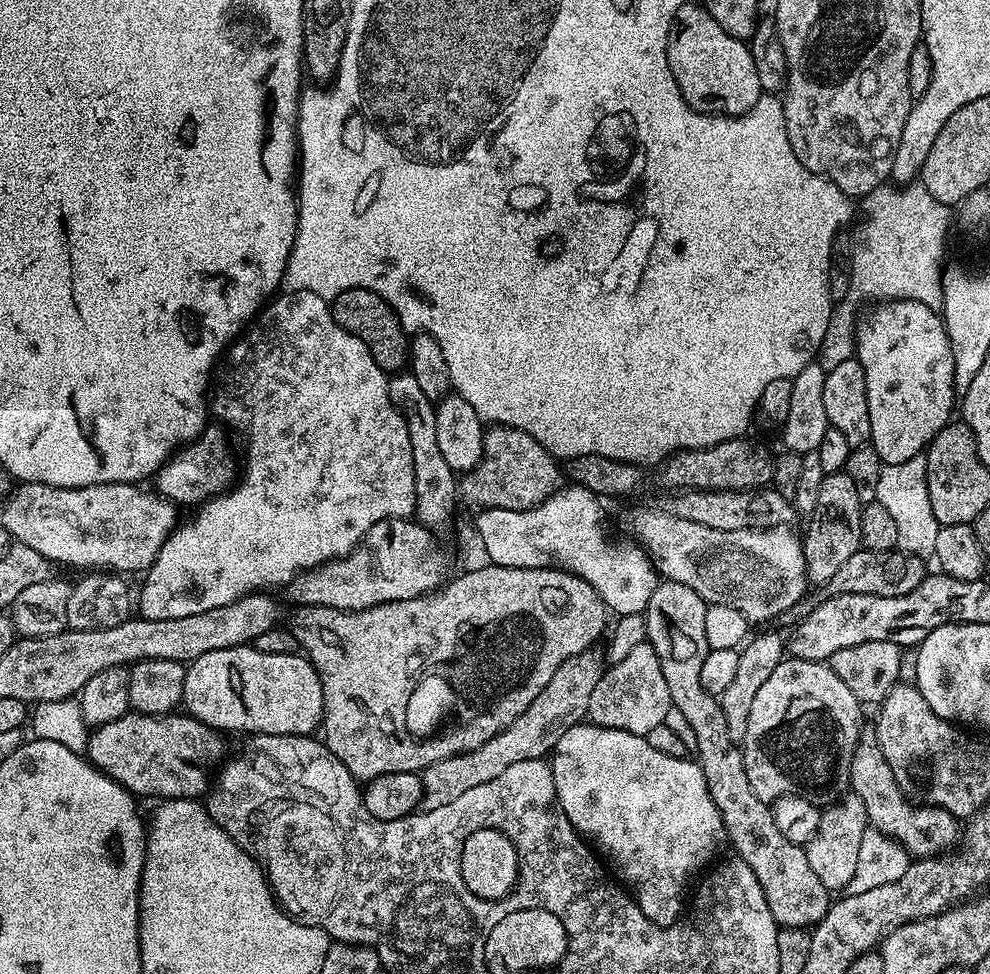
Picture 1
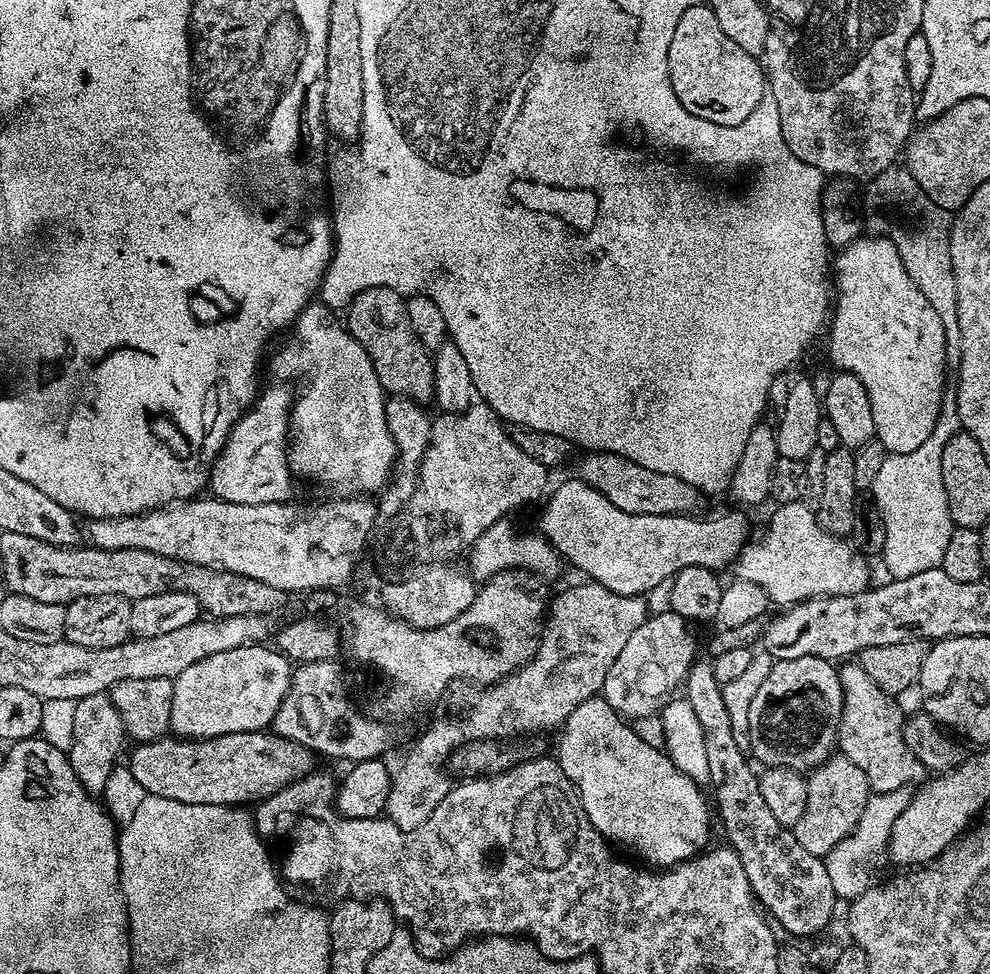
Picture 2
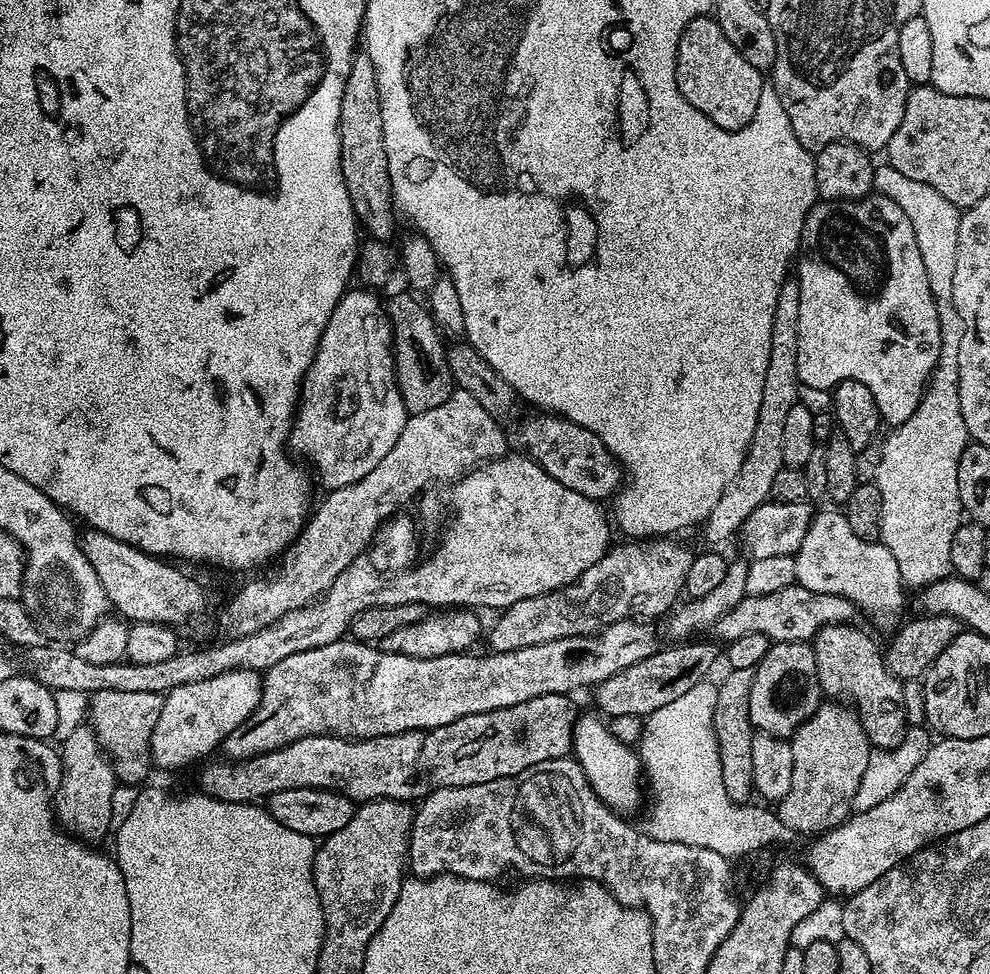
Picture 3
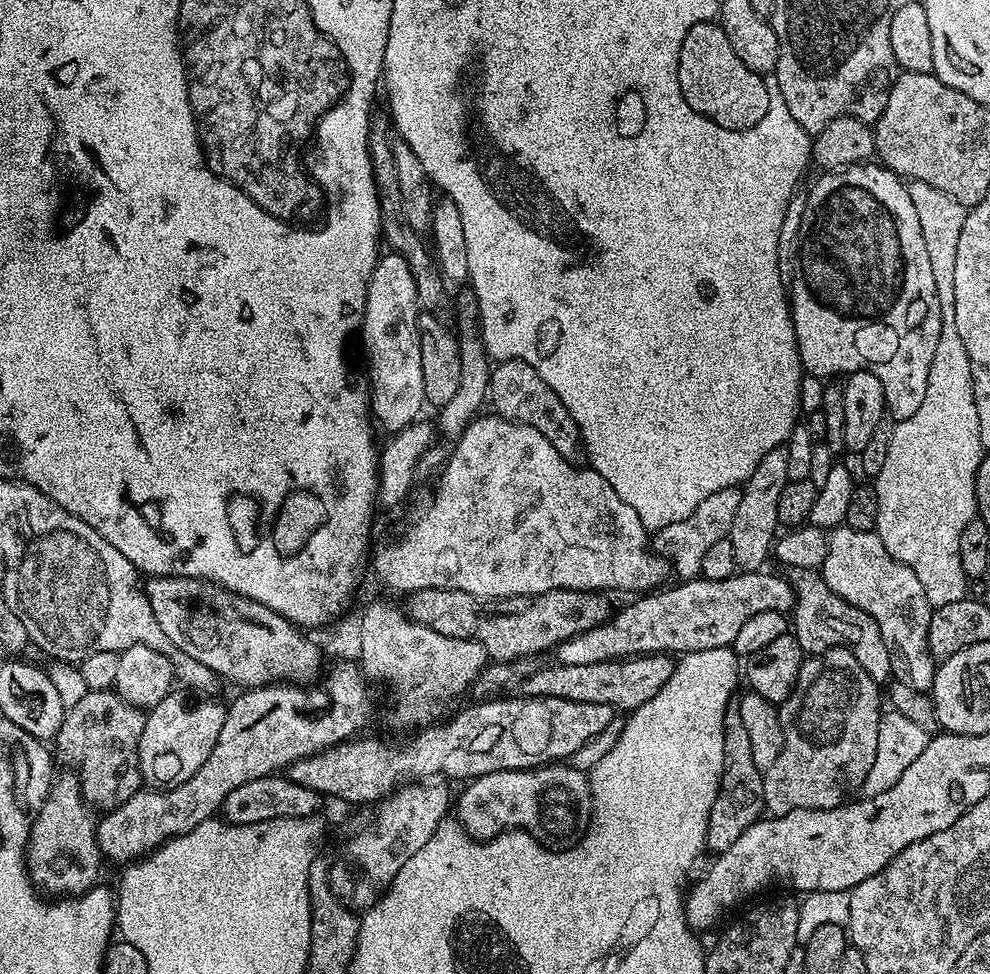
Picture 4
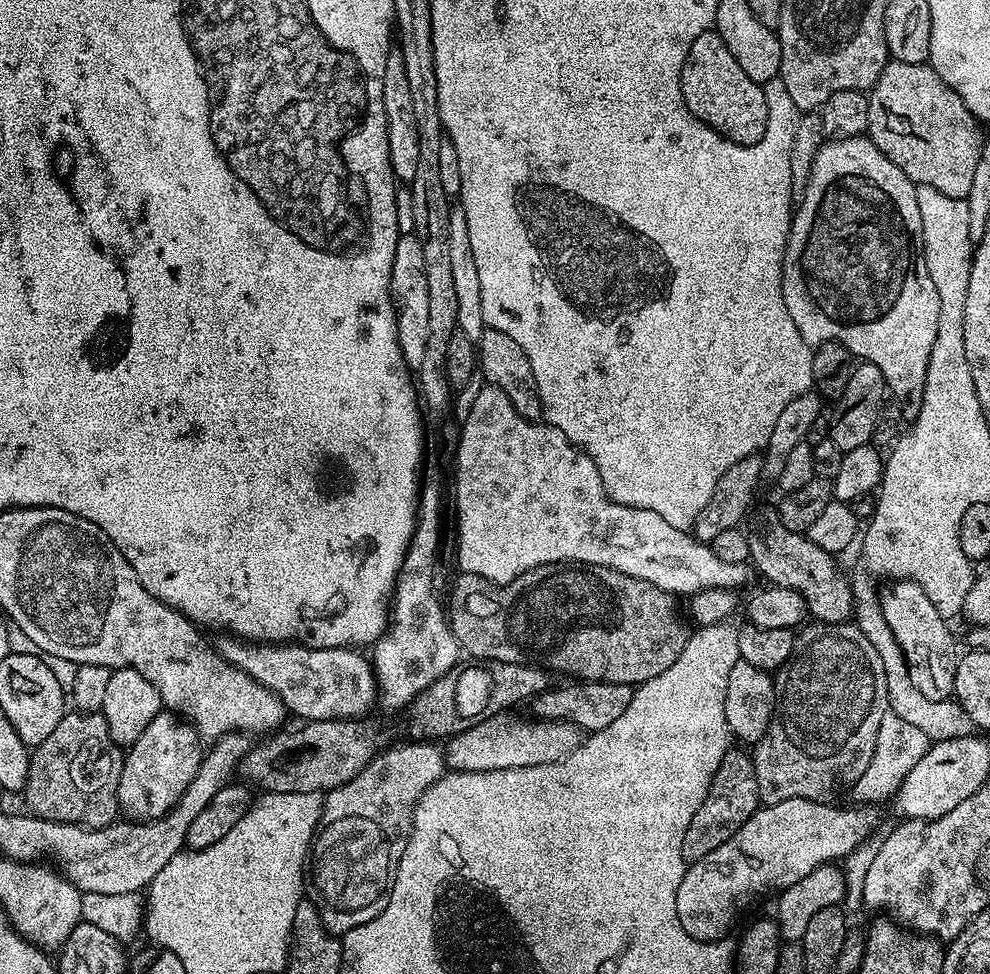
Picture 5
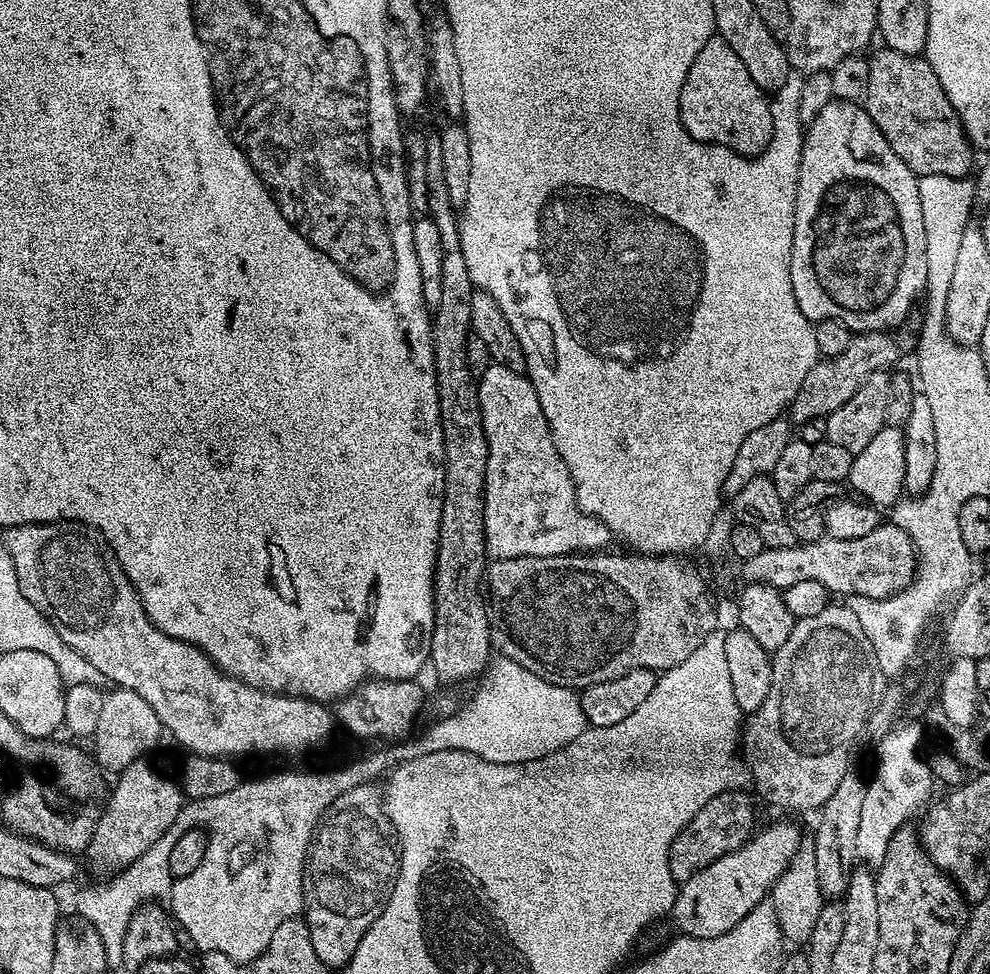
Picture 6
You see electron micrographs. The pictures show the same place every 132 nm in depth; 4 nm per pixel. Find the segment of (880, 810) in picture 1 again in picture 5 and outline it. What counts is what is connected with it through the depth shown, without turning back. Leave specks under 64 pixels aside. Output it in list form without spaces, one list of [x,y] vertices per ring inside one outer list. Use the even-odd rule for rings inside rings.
[[[775,507],[764,508],[756,516],[755,532],[749,535],[750,560],[755,571],[765,576],[768,584],[786,586],[798,590],[808,607],[808,615],[821,624],[842,624],[854,616],[854,597],[849,577],[840,573],[836,565],[837,557],[831,552],[823,552],[814,542],[810,542],[803,532],[786,530],[780,521],[780,513]]]

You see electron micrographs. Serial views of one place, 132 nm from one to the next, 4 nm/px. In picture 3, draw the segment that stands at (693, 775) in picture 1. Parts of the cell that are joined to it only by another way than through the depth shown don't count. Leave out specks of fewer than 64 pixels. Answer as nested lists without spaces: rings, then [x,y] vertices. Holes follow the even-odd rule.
[[[581,715],[572,735],[572,752],[582,766],[594,794],[614,812],[629,814],[640,804],[642,792],[642,765],[637,749],[631,744],[618,742],[611,727],[599,715]],[[597,716],[597,717],[596,717]],[[600,720],[601,721],[600,721]],[[604,722],[604,724],[603,724]]]

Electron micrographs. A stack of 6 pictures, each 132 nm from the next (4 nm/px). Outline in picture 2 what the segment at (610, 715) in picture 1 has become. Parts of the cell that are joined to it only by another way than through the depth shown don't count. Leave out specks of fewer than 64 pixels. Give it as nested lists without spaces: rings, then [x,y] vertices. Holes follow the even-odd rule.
[[[671,610],[644,620],[642,626],[630,634],[622,654],[614,658],[614,666],[610,666],[606,674],[604,701],[632,722],[643,716],[657,715],[673,699],[675,692],[672,691],[675,688],[677,691],[688,679],[688,671],[697,657],[696,640],[688,628],[689,621]]]

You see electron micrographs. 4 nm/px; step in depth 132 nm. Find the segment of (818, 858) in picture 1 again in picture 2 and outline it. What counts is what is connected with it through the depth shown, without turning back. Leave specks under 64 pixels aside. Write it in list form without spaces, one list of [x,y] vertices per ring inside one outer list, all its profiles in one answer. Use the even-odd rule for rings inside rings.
[[[833,754],[812,769],[807,777],[808,789],[806,790],[806,810],[802,810],[802,818],[798,818],[796,824],[791,825],[794,838],[810,854],[821,858],[827,856],[838,842],[847,838],[854,826],[858,826],[858,818],[862,818],[862,810],[866,810],[866,802],[870,795],[870,789],[866,782],[866,774],[850,762],[843,754]]]

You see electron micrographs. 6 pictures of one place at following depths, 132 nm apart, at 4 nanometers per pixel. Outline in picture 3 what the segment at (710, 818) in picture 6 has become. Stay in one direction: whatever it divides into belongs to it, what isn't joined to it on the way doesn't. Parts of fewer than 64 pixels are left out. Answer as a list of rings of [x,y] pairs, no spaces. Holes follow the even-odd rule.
[[[733,668],[725,673],[724,681],[716,684],[718,702],[714,702],[714,738],[720,751],[726,794],[730,794],[734,804],[747,804],[754,796],[754,761],[750,758],[750,753],[754,751],[754,729],[750,722],[750,689],[754,687],[754,671],[751,668]]]

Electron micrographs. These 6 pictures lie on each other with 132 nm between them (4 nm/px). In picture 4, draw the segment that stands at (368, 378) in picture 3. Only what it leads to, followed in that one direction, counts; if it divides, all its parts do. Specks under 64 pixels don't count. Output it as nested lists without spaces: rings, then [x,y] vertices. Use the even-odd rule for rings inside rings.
[[[388,250],[377,260],[372,277],[366,290],[366,306],[360,318],[358,340],[364,343],[364,356],[368,359],[368,376],[372,379],[370,387],[370,412],[375,423],[380,424],[388,431],[395,434],[403,430],[406,425],[413,423],[416,416],[426,408],[424,387],[422,386],[422,356],[420,350],[420,331],[416,325],[416,318],[422,309],[416,297],[414,274],[406,262],[406,258],[395,250]]]

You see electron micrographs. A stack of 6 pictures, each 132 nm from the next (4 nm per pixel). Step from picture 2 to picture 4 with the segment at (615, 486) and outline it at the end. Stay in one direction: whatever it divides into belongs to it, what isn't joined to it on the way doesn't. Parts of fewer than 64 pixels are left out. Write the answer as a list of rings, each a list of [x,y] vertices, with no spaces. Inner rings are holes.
[[[521,360],[499,361],[488,374],[488,400],[496,407],[493,408],[495,415],[534,426],[534,430],[538,430],[538,434],[542,434],[542,438],[546,438],[546,442],[550,442],[550,446],[554,446],[554,450],[562,454],[562,458],[575,461],[576,455],[581,455],[582,441],[574,418],[570,418],[558,394],[554,394],[554,390],[546,386],[546,382],[542,382],[534,366]]]

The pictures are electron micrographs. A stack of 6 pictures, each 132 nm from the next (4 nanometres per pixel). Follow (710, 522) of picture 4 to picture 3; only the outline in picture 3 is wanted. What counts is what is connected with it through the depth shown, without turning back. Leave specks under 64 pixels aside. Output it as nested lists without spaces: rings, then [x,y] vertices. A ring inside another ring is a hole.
[[[652,538],[644,543],[624,542],[628,544],[622,545],[621,548],[609,547],[608,553],[598,562],[594,562],[594,566],[590,566],[590,570],[586,570],[586,574],[582,574],[574,582],[553,592],[538,594],[534,598],[522,598],[522,602],[514,602],[497,615],[500,617],[493,622],[489,632],[487,629],[486,640],[488,636],[489,649],[492,652],[509,652],[518,650],[522,646],[554,642],[558,638],[591,636],[593,632],[601,632],[603,628],[619,620],[652,618],[648,616],[660,615],[663,617],[671,613],[674,605],[681,599],[679,596],[684,592],[686,574],[690,574],[694,555],[693,549],[688,549],[684,544],[675,544],[674,541],[672,538]]]

